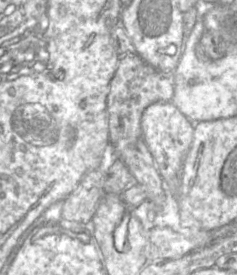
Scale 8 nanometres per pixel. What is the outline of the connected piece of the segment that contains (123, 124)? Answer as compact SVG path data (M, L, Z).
M136 52L121 56L117 70L110 82L109 93L107 96L108 127L110 150L114 157L119 157L123 150L133 145L138 139L142 138L141 117L144 110L156 102L171 102L174 95L174 75L173 72L164 72L145 62Z

